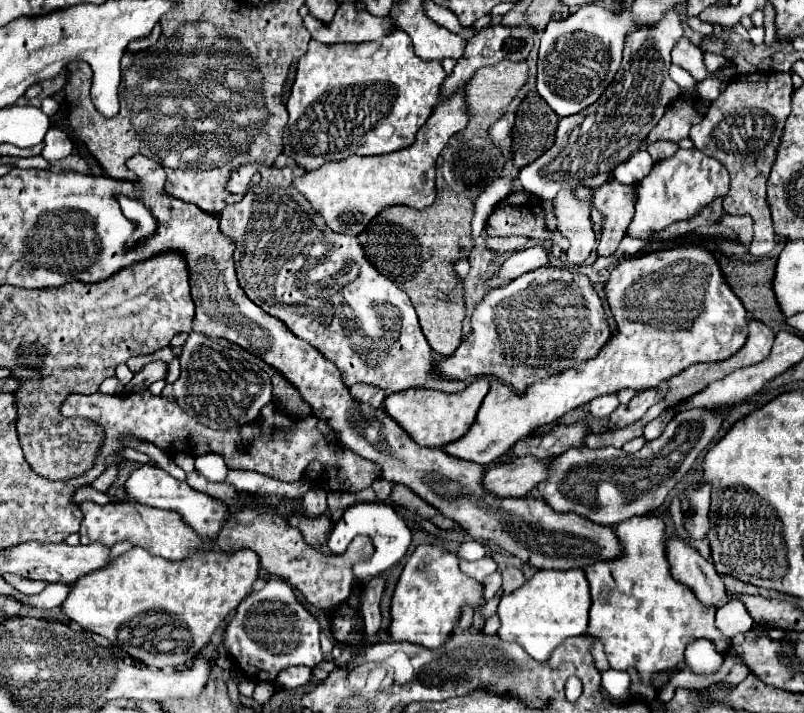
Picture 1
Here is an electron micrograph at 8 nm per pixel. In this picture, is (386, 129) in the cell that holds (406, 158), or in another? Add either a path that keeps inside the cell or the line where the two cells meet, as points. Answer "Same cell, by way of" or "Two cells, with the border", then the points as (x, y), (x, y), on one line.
Two cells, with the border (342, 161), (351, 156), (383, 155), (410, 147), (416, 140), (416, 135), (422, 128), (422, 125), (425, 125), (430, 115), (432, 115), (436, 105)

